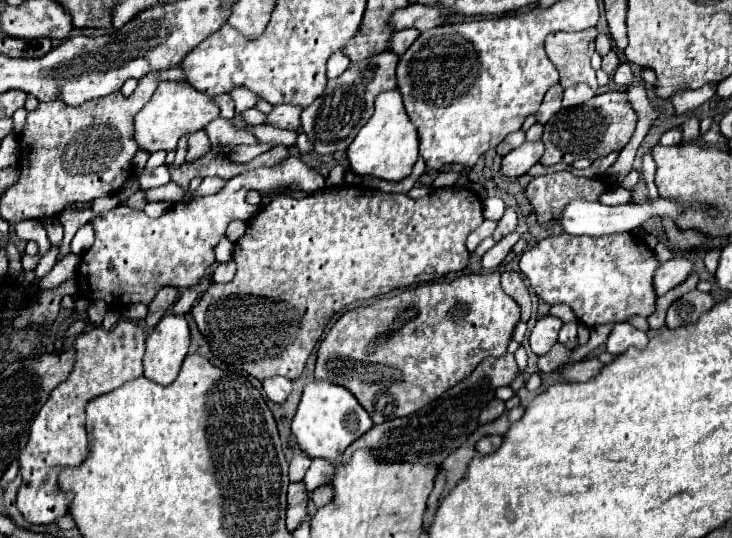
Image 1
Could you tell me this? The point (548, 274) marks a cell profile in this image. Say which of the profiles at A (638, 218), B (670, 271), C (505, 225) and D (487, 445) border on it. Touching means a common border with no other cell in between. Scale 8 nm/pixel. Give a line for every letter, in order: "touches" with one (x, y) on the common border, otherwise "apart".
A: touches (596, 236)
B: touches (652, 280)
C: apart
D: apart

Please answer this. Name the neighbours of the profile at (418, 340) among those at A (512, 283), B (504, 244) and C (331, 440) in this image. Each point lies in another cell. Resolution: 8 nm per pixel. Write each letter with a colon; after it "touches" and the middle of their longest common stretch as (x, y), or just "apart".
A: touches (509, 295)
B: touches (491, 270)
C: touches (351, 394)

